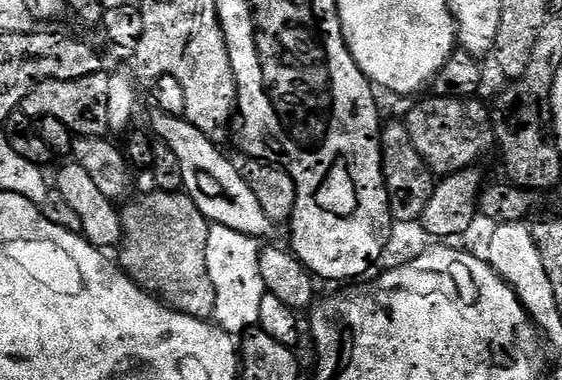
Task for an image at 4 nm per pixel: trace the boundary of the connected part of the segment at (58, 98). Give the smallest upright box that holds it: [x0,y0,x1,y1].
[20,70,110,137]

